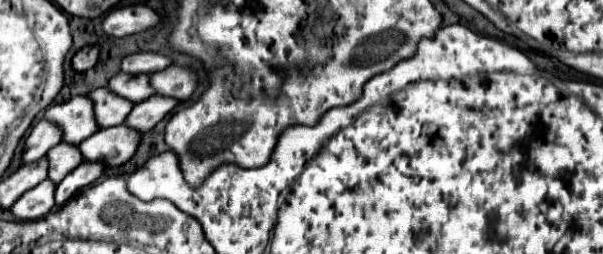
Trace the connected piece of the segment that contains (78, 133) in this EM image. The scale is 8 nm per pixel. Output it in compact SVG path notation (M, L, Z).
M87 95L71 97L67 103L49 105L45 111L45 119L63 127L63 141L79 145L97 129L97 121L93 121L93 101Z

